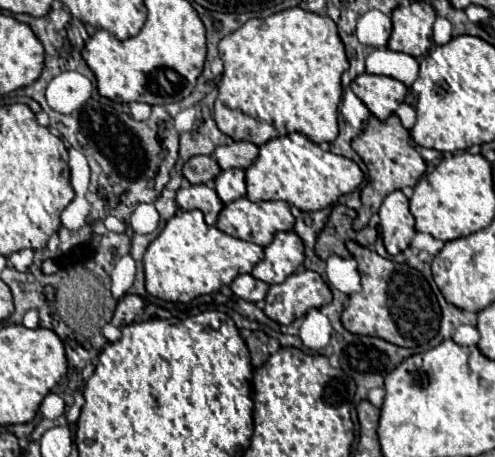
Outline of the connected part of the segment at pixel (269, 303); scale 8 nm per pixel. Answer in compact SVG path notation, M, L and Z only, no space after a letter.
M300 269L284 283L270 285L264 299L264 313L280 323L290 325L294 319L304 317L310 309L318 309L332 301L330 287L316 271Z

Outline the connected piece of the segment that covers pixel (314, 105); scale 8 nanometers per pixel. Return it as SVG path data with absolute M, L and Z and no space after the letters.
M292 7L274 13L266 19L248 19L238 31L226 35L218 43L220 59L224 61L222 81L214 105L214 119L218 129L234 141L250 141L262 145L274 137L288 133L302 133L314 143L332 143L338 135L336 109L342 97L340 77L348 69L344 45L338 37L336 23L330 17Z

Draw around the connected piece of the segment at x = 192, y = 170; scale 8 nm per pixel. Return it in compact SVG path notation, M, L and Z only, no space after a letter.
M194 155L192 159L188 159L188 163L184 163L184 169L182 169L184 177L190 183L210 183L220 171L222 169L214 161L214 157L208 157L208 155Z

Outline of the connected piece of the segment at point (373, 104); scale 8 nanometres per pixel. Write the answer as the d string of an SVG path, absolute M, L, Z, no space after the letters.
M362 73L352 81L352 91L378 119L388 119L406 99L408 87L392 77Z

